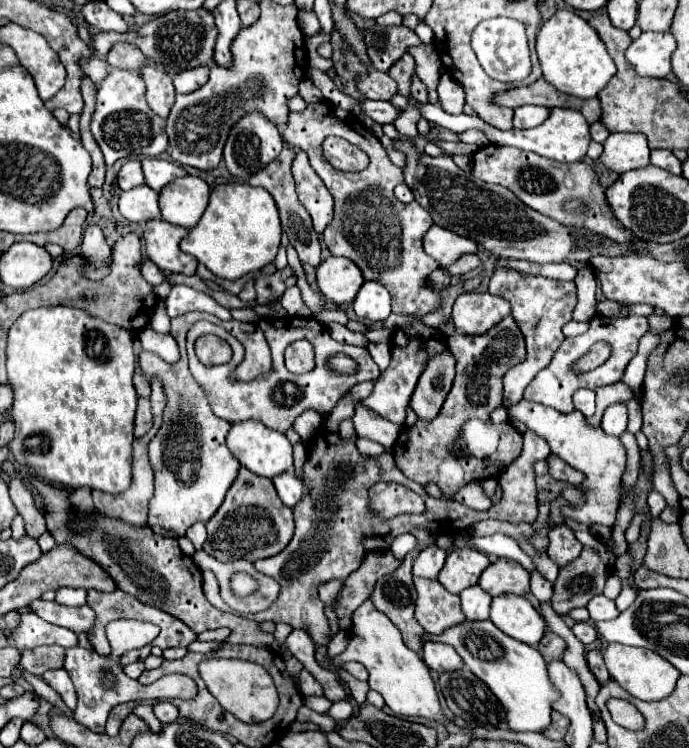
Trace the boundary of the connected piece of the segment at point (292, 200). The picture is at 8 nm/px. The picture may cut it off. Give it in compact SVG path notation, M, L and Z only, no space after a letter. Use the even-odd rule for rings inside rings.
M284 146L284 150L280 152L280 158L276 158L276 162L270 162L268 166L264 166L264 170L260 170L260 174L254 174L248 184L250 186L262 186L266 188L276 204L278 204L278 210L280 210L280 220L282 220L282 230L288 234L288 240L292 242L292 246L296 248L298 256L300 256L300 262L302 264L310 264L310 266L318 266L320 264L320 240L318 240L318 234L314 232L312 228L312 220L310 220L310 214L306 212L306 208L300 204L298 196L296 196L296 190L294 190L294 178L292 178L292 172L290 172L290 166L292 166L292 160L296 156L296 150L292 146Z

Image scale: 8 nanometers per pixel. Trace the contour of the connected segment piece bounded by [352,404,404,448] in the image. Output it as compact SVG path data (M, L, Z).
M356 404L356 412L354 412L354 428L358 436L370 438L374 442L380 442L382 446L392 446L400 434L400 430L404 428L402 424L394 424L388 422L386 418L382 418L380 414L364 408L362 404Z

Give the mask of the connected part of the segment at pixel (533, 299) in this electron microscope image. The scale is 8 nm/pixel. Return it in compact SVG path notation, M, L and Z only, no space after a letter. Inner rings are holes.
M496 264L488 290L490 294L502 296L510 302L512 316L526 338L526 360L522 364L512 366L504 376L504 408L510 408L522 400L524 388L542 368L548 366L554 352L562 344L564 340L562 326L572 320L572 310L576 306L576 284L560 282L544 276L528 276L518 270Z

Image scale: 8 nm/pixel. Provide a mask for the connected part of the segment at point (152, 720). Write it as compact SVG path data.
M140 704L140 706L136 706L136 710L134 710L134 714L138 716L138 718L142 718L146 724L150 724L150 730L152 732L156 732L156 730L160 730L160 722L158 722L158 718L154 716L154 712L152 712L152 706L150 704Z

